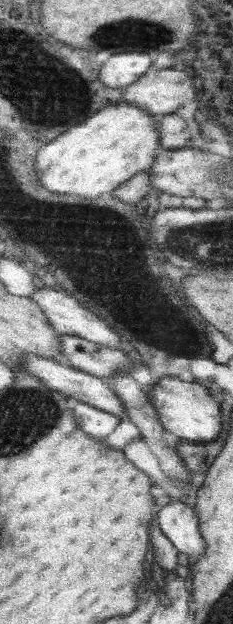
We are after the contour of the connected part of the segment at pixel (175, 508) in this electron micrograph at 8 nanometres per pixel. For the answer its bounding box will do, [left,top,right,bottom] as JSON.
[157,501,203,561]

